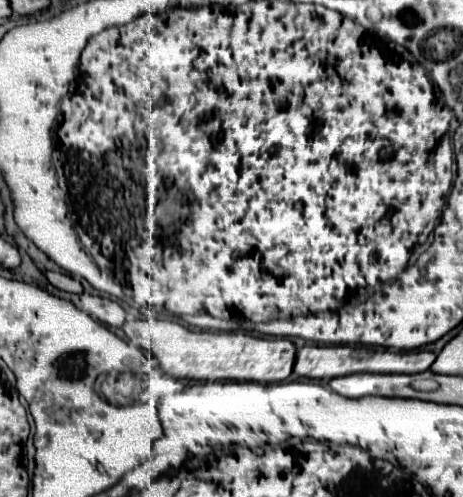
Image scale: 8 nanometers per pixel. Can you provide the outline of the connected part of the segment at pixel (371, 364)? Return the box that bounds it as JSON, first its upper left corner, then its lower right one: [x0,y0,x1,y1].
[294,345,436,379]

